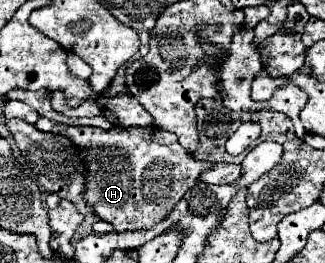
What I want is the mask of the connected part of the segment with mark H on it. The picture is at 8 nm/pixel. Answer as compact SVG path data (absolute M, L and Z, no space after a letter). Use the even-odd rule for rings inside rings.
M39 117L39 121L35 125L41 131L61 133L61 135L73 139L73 143L83 151L81 159L87 163L87 171L89 171L87 183L85 183L85 199L93 207L95 215L99 219L111 223L117 233L143 231L143 229L157 225L159 221L163 221L167 217L167 213L171 213L171 209L177 205L177 201L181 201L185 191L189 191L193 185L197 185L201 181L201 173L205 169L213 167L213 163L209 163L209 161L193 159L193 155L187 153L179 145L175 133L167 133L157 127L129 127L129 129L125 129L125 127L113 125L109 131L103 131L97 127L67 127L61 123L53 123L45 117Z

